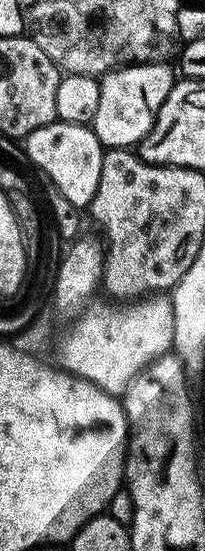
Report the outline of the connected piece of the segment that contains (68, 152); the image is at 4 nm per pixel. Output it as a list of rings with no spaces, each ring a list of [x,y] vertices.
[[[59,121],[47,123],[27,135],[22,146],[28,154],[29,161],[53,183],[51,186],[60,191],[70,205],[77,209],[91,208],[94,193],[98,193],[100,188],[102,157],[106,150],[91,126]]]

